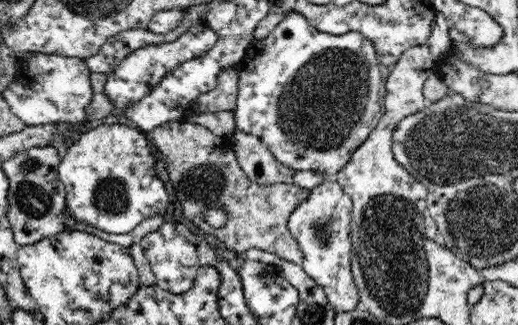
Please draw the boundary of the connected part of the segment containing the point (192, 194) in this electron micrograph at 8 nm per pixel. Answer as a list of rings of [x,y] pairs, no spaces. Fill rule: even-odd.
[[[182,120],[167,122],[157,125],[157,128],[147,132],[151,145],[161,153],[165,162],[165,168],[169,180],[175,189],[175,196],[181,204],[183,216],[193,222],[203,234],[211,234],[219,239],[229,252],[234,254],[246,253],[251,248],[259,248],[264,252],[275,254],[281,260],[287,260],[293,264],[302,264],[304,261],[303,252],[299,249],[297,241],[293,239],[288,229],[288,220],[292,210],[309,196],[309,189],[289,184],[265,184],[255,183],[249,180],[243,173],[235,152],[232,148],[230,136],[221,136],[211,132],[205,126],[189,124]],[[211,207],[223,207],[227,213],[227,222],[221,228],[213,228],[204,221],[204,212]]]

